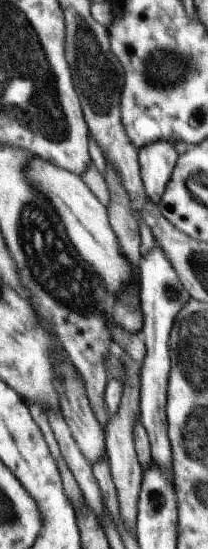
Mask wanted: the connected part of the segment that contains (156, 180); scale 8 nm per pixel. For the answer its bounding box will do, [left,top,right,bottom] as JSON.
[138,141,177,207]

